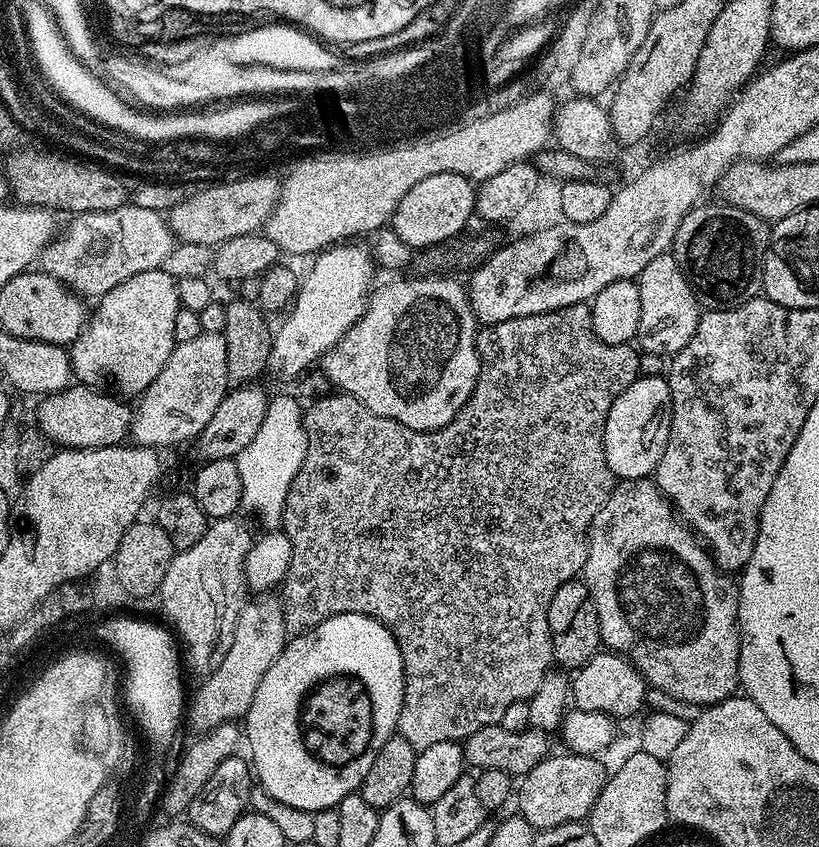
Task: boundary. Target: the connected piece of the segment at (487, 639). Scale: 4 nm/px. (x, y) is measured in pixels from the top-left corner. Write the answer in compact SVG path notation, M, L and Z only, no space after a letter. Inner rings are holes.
M587 303L571 304L558 310L550 310L542 314L530 314L526 318L510 318L506 322L498 322L497 324L481 327L476 334L476 349L480 359L480 377L476 379L476 385L470 394L470 398L451 422L446 426L434 429L432 432L419 432L410 426L402 426L402 422L374 414L366 405L358 402L358 398L339 390L333 391L333 396L320 396L312 405L307 405L304 408L304 429L308 439L308 453L298 470L298 474L294 474L294 480L290 482L290 490L286 494L286 506L284 507L282 531L285 532L292 543L292 561L288 567L288 572L284 575L284 583L282 585L282 591L284 591L282 603L286 630L290 634L308 632L311 628L317 628L322 621L338 614L366 614L386 625L390 630L390 634L394 634L394 638L398 642L398 650L402 654L402 662L404 663L404 697L402 698L402 710L396 726L399 736L406 738L406 742L410 742L410 746L414 746L417 750L426 746L434 746L434 742L446 742L447 740L460 742L463 741L464 737L469 736L471 732L478 730L482 726L499 724L502 714L506 714L506 710L510 706L514 706L514 702L519 700L528 701L531 698L534 692L538 690L538 686L541 685L544 675L553 667L552 635L550 634L550 622L548 621L550 598L554 598L558 586L562 586L568 580L577 579L585 569L584 564L588 557L588 529L592 527L592 519L599 514L604 503L610 498L614 487L614 477L610 466L606 462L606 454L604 453L606 418L610 414L610 406L614 406L614 398L618 398L618 394L622 394L622 390L626 390L626 386L633 384L636 381L636 377L641 375L641 353L631 343L607 344L602 342L598 338L598 334L594 334L592 329L592 309Z

